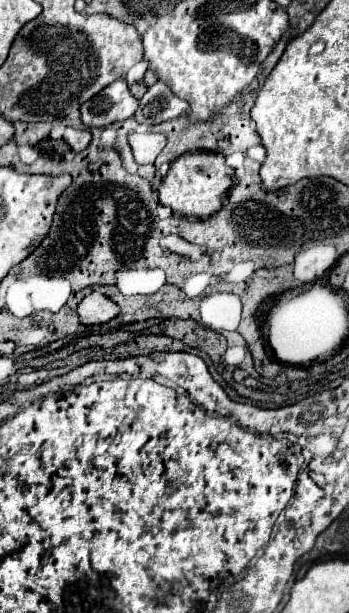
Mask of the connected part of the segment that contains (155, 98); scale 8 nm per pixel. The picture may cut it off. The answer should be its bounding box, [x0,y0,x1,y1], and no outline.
[135,82,189,126]

